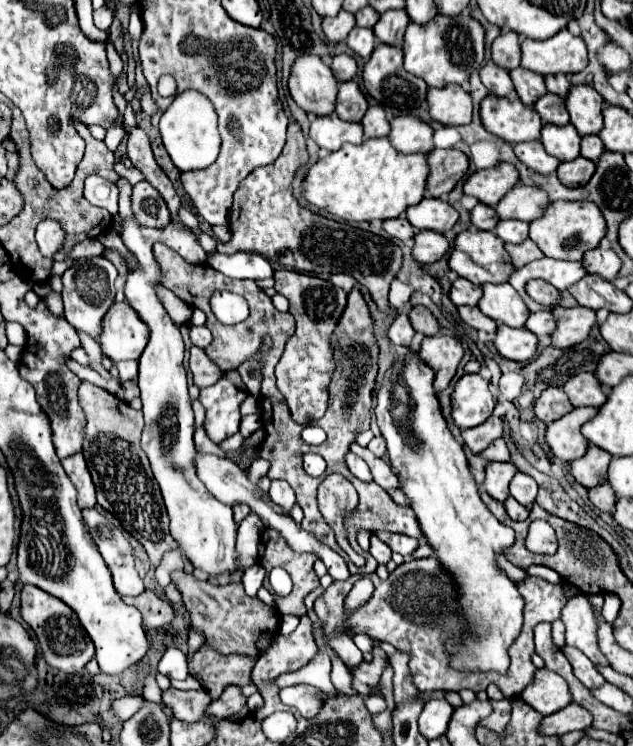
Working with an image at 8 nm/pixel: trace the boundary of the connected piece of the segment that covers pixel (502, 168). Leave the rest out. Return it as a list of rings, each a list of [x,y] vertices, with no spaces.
[[[498,163],[490,169],[476,171],[464,183],[464,193],[478,197],[484,205],[496,207],[498,201],[518,183],[518,171],[512,163]]]

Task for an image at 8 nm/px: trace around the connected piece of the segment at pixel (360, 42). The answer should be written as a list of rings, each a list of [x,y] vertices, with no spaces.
[[[354,27],[354,29],[350,31],[346,43],[348,43],[348,47],[350,47],[354,53],[358,53],[358,55],[364,57],[364,59],[368,59],[368,57],[372,55],[372,51],[376,49],[378,39],[376,39],[376,35],[374,35],[372,29],[368,29],[368,27]]]

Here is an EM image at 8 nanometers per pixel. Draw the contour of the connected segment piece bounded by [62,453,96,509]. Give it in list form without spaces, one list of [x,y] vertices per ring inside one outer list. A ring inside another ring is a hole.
[[[76,453],[76,455],[70,455],[68,459],[64,459],[62,467],[64,467],[66,475],[70,477],[70,481],[74,483],[74,487],[78,491],[78,507],[80,509],[94,507],[96,505],[94,483],[90,479],[90,471],[86,467],[86,461],[84,461],[82,453]]]

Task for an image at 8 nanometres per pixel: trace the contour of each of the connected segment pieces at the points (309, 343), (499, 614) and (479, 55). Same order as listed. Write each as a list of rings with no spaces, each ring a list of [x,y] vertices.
[[[278,269],[274,273],[274,281],[276,291],[290,301],[290,313],[296,319],[296,333],[288,339],[284,353],[276,365],[278,389],[288,403],[292,419],[296,423],[308,425],[312,421],[318,421],[326,413],[328,385],[332,381],[332,371],[336,369],[330,337],[346,307],[346,293],[334,287],[330,281],[292,269]]]
[[[410,353],[400,369],[394,365],[384,373],[374,415],[388,443],[392,469],[404,479],[402,491],[412,501],[426,541],[436,549],[436,557],[446,571],[452,573],[460,593],[458,603],[472,625],[472,633],[458,645],[446,643],[452,653],[452,667],[506,673],[510,665],[508,647],[522,627],[524,599],[514,581],[498,567],[496,551],[504,551],[514,543],[514,531],[502,525],[482,503],[464,449],[442,417],[432,383],[434,371],[424,365],[418,353]]]
[[[470,13],[456,17],[436,15],[430,23],[410,23],[404,37],[404,69],[422,77],[430,87],[468,83],[474,69],[484,61],[484,27]]]

